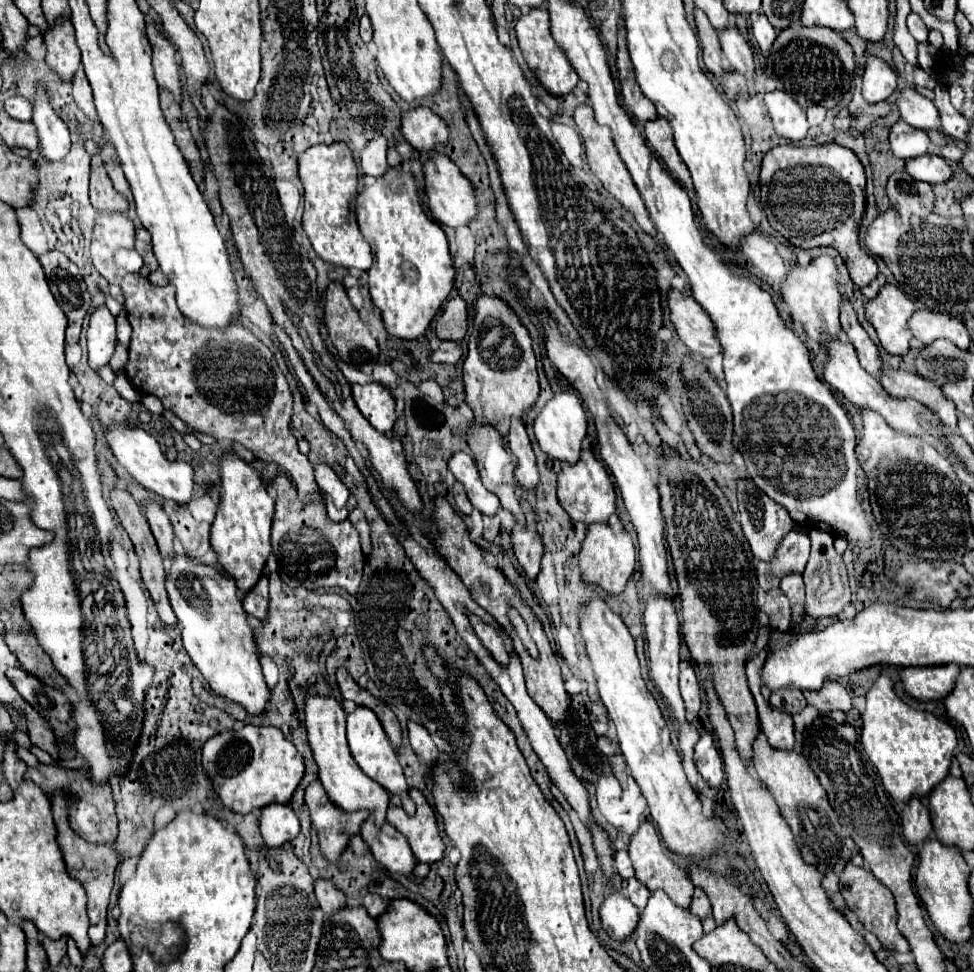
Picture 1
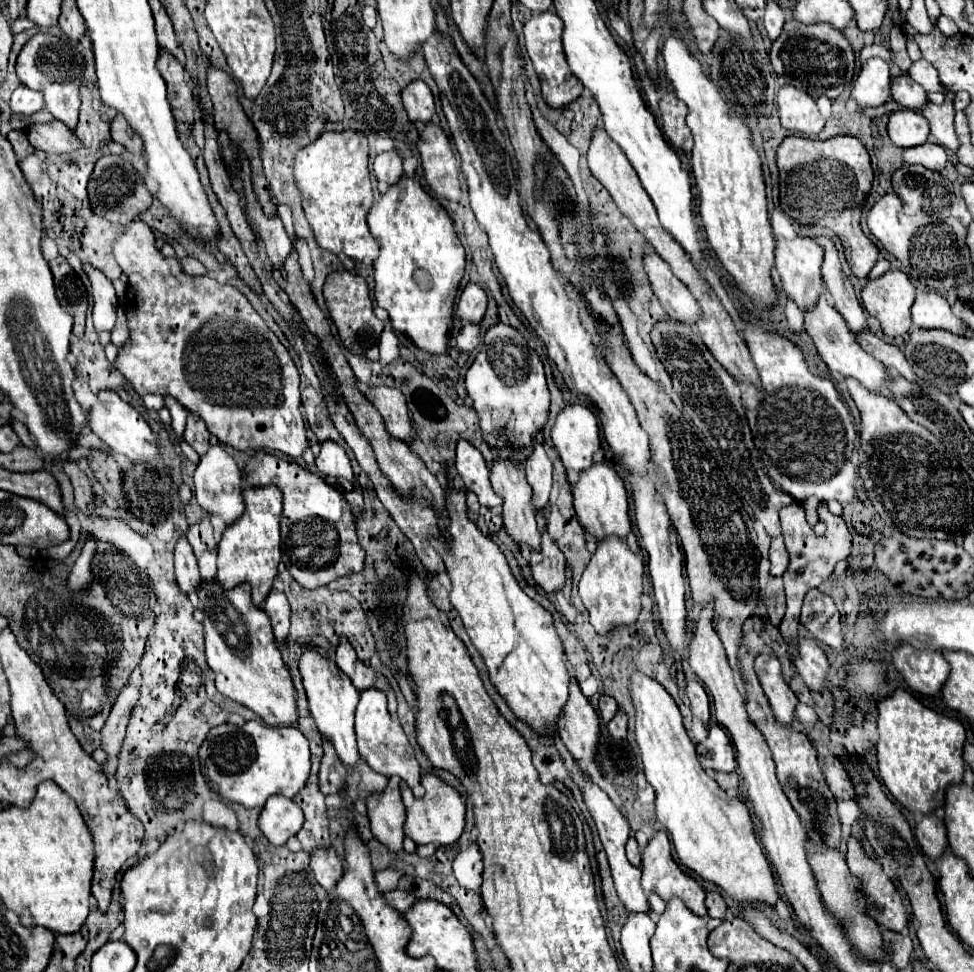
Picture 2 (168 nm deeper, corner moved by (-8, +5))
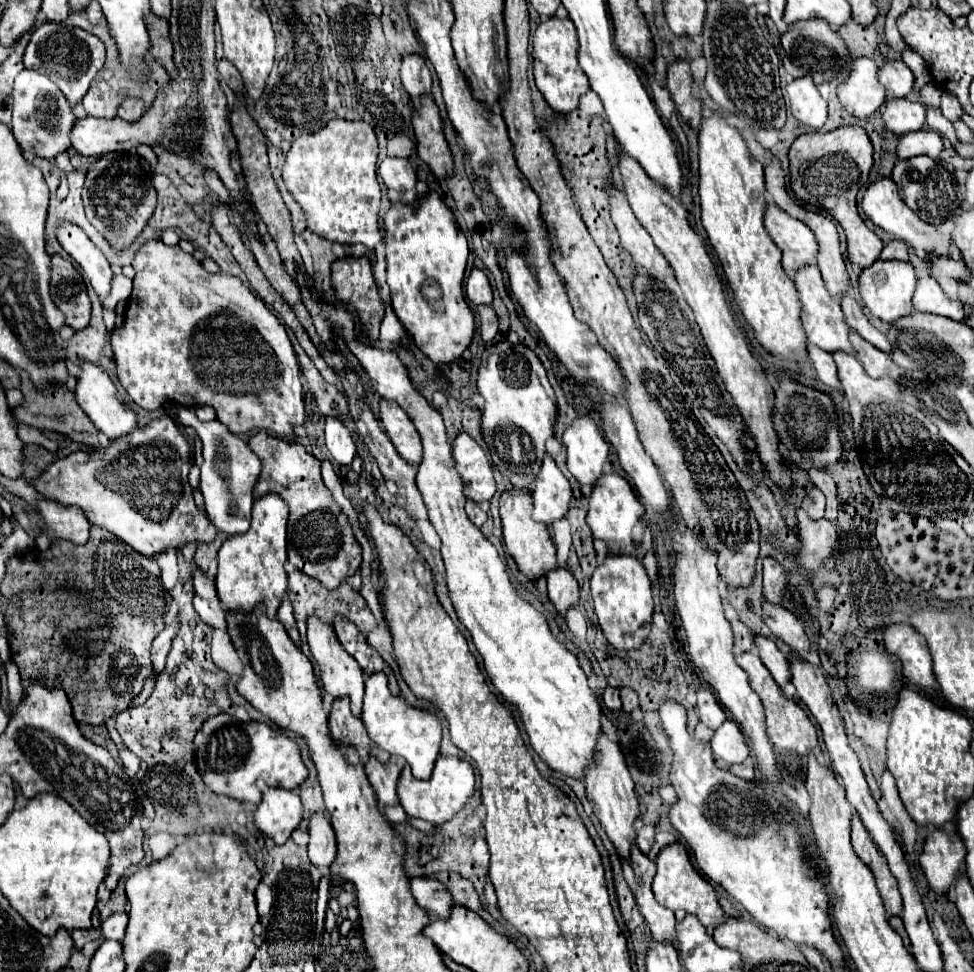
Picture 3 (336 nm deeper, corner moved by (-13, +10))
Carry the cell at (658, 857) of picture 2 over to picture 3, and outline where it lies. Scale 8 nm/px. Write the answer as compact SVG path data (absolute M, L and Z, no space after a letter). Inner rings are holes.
M674 842L666 848L660 850L658 858L656 858L656 876L654 876L654 882L652 882L652 892L656 896L656 900L670 908L670 910L686 910L688 914L696 914L698 920L704 924L704 926L720 926L726 916L722 912L722 908L718 906L718 900L716 900L716 894L714 894L714 888L710 886L710 882L706 882L696 870L694 866L690 864L690 858L688 858L688 852L682 844Z

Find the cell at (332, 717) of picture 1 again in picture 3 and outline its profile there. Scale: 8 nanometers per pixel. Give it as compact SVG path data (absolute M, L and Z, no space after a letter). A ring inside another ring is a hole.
M308 618L308 646L320 672L322 690L332 698L348 698L352 714L358 718L362 714L362 696L364 696L364 672L358 666L358 662L342 648L342 644L334 634L334 628L322 624L318 618Z

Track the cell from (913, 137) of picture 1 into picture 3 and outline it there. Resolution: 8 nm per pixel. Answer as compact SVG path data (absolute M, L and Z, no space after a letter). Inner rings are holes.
M890 98L882 110L882 120L896 136L918 132L926 124L926 106L908 98Z

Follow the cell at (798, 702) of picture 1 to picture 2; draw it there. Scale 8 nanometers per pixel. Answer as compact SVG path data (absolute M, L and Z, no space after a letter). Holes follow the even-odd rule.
M793 501L791 505L783 507L781 513L779 513L783 539L785 539L785 549L789 553L789 567L783 573L785 595L787 595L787 611L785 611L785 617L783 617L781 625L779 625L779 631L785 637L785 641L789 643L789 647L795 647L797 623L799 623L799 613L801 613L805 593L809 589L813 589L813 587L823 585L825 579L829 579L829 575L833 573L835 563L847 559L849 553L851 553L851 533L847 529L843 517L837 517L837 515L829 513L825 503L821 503L819 509L820 521L823 521L826 525L823 535L817 535L811 529L811 525L805 521L805 509L803 509L803 505L799 501Z

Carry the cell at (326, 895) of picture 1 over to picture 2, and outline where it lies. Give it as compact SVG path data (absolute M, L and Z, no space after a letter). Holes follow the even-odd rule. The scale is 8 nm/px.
M315 847L311 851L311 871L315 873L315 879L321 887L325 887L329 893L333 891L337 879L343 875L343 863L335 849L329 847Z

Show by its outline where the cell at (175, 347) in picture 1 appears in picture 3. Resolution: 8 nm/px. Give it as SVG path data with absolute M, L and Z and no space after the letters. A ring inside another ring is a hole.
M160 238L142 244L132 266L136 276L126 306L126 322L110 334L118 378L130 398L146 410L160 408L164 400L192 408L212 406L218 420L238 436L254 430L266 430L280 438L294 436L294 428L304 424L300 366L284 326L266 304L238 278L224 272L208 274L180 246L166 246Z

